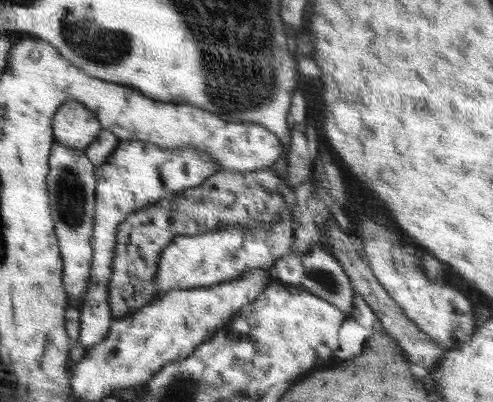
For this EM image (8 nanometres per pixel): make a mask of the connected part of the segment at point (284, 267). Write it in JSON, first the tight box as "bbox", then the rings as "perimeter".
{"bbox":[269,245,353,317],"perimeter":[[[312,245],[312,248],[304,253],[303,256],[283,256],[275,262],[269,270],[269,281],[279,281],[283,284],[298,284],[306,291],[331,303],[340,309],[345,317],[351,315],[353,307],[353,287],[345,274],[344,269],[341,269],[339,261],[333,255],[327,252],[327,249]]]}

